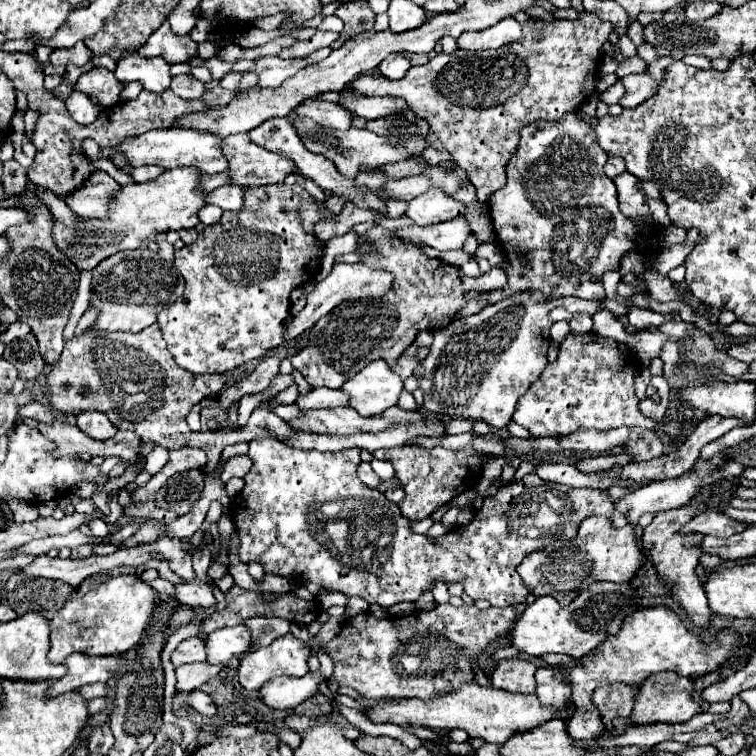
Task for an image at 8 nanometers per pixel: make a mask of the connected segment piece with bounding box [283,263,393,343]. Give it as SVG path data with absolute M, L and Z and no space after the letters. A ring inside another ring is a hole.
M339 263L339 265L333 265L333 271L325 279L321 279L315 285L315 289L307 295L307 305L303 307L303 311L299 311L291 319L291 323L287 325L283 341L285 343L295 341L301 333L305 333L309 327L313 327L323 315L327 315L331 309L335 309L337 305L341 305L341 303L345 303L349 299L353 301L353 299L361 299L361 297L383 297L389 291L391 281L393 281L393 275L389 275L387 271L371 269L365 263L353 263L353 265Z

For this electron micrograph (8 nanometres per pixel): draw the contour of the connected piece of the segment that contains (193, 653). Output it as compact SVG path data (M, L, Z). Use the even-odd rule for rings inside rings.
M203 637L185 639L171 653L171 663L175 667L179 667L183 663L201 663L201 661L205 661L205 643L203 643Z

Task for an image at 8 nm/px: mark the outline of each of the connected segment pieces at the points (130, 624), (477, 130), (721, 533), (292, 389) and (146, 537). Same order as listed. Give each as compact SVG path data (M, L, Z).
M135 575L113 577L87 595L67 601L51 619L51 649L49 663L63 663L71 653L85 655L119 655L129 651L141 639L141 631L149 625L149 615L157 605L153 589Z
M581 11L577 21L563 21L563 19L555 19L555 21L541 21L541 19L531 19L531 21L525 21L523 23L523 37L515 43L509 43L505 47L499 47L495 51L477 51L477 53L469 53L469 51L453 51L451 55L445 55L445 53L439 53L435 59L431 59L429 63L421 65L421 67L411 67L407 71L405 77L397 79L397 81L391 81L391 79L385 79L383 75L361 75L357 81L353 81L353 91L355 93L361 93L361 95L391 95L391 97L401 97L407 101L407 105L417 113L421 115L423 119L429 121L431 125L431 131L439 137L439 141L443 143L443 147L453 155L453 161L457 161L457 165L467 173L469 181L477 187L477 199L479 201L487 201L497 189L505 187L505 167L509 163L509 159L515 155L517 151L517 143L519 143L519 131L533 123L533 121L559 121L565 113L571 113L571 111L579 111L579 107L583 105L583 101L595 93L595 79L597 79L597 73L599 73L599 61L601 61L601 47L603 43L607 41L609 33L613 31L613 23L603 23L597 19L597 15L593 13L587 13L587 11Z
M705 509L697 517L693 517L687 525L681 527L681 533L701 533L701 535L715 535L715 537L729 537L741 533L745 523L735 521L715 509Z
M293 383L291 386L287 387L285 390L279 392L275 397L268 399L270 403L283 403L291 404L295 403L298 393L298 386L296 383Z
M145 521L141 525L141 529L133 537L129 537L121 547L133 547L133 545L141 545L141 543L153 543L153 541L157 541L161 537L159 529L161 529L161 525L157 521Z

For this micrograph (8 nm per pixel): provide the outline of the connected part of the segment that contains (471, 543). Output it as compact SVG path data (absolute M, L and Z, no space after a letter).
M253 439L249 443L249 457L253 459L253 467L251 471L245 475L245 487L243 491L233 499L231 503L231 517L235 523L235 531L239 535L239 559L243 563L251 563L257 561L263 565L265 573L269 575L281 575L281 577L291 577L291 575L299 575L303 581L311 581L321 585L327 591L339 591L345 595L359 595L363 599L367 599L369 603L379 603L381 607L393 607L397 603L403 601L417 601L425 591L433 589L435 581L443 581L443 583L461 583L465 587L465 593L471 599L487 599L493 607L509 607L509 605L517 605L523 603L525 597L529 595L529 591L525 591L525 583L521 583L521 577L517 575L517 563L521 563L521 559L537 549L543 549L547 543L551 543L553 539L573 539L573 535L577 535L577 527L579 523L589 517L589 515L601 515L601 517L611 517L613 515L613 499L605 495L605 491L597 491L597 489L575 489L575 487L567 487L561 483L549 483L537 477L537 473L529 473L525 475L519 483L507 485L505 489L501 489L495 497L485 499L483 509L475 511L475 519L467 525L467 527L455 527L451 529L447 535L437 537L437 539L427 539L425 535L417 535L411 531L409 519L405 519L399 513L399 507L395 503L391 503L381 491L377 489L369 489L365 487L359 479L357 479L357 463L361 461L359 457L359 449L351 447L351 449L343 449L343 451L335 451L335 453L321 453L321 451L301 451L301 449L293 449L287 447L285 443L277 441L277 439Z

